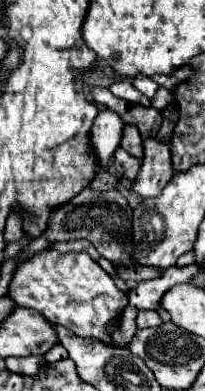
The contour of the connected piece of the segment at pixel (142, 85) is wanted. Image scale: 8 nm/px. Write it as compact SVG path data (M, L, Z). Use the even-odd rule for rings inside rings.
M142 75L134 77L134 79L132 79L132 85L134 85L138 91L142 91L148 99L152 99L154 93L156 93L156 89L158 89L158 85L156 85L150 77L142 77Z

